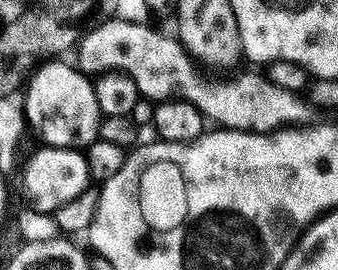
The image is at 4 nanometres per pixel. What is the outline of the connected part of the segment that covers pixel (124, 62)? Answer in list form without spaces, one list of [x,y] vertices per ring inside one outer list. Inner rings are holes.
[[[111,18],[96,25],[95,28],[84,33],[81,40],[78,41],[76,67],[81,72],[85,72],[87,76],[97,78],[106,72],[122,72],[128,78],[132,78],[141,99],[157,102],[179,96],[181,99],[192,102],[192,106],[196,106],[196,110],[200,110],[207,121],[214,123],[215,120],[215,125],[234,128],[237,132],[277,132],[280,128],[309,124],[315,119],[315,109],[305,95],[292,90],[284,90],[284,86],[276,86],[276,82],[269,80],[261,71],[235,71],[230,74],[235,74],[235,76],[230,76],[227,80],[218,80],[213,84],[205,76],[207,73],[199,67],[194,57],[183,48],[181,40],[173,35],[165,36],[164,33],[157,32],[156,29],[149,28],[146,24],[137,24],[134,20],[118,19]]]

